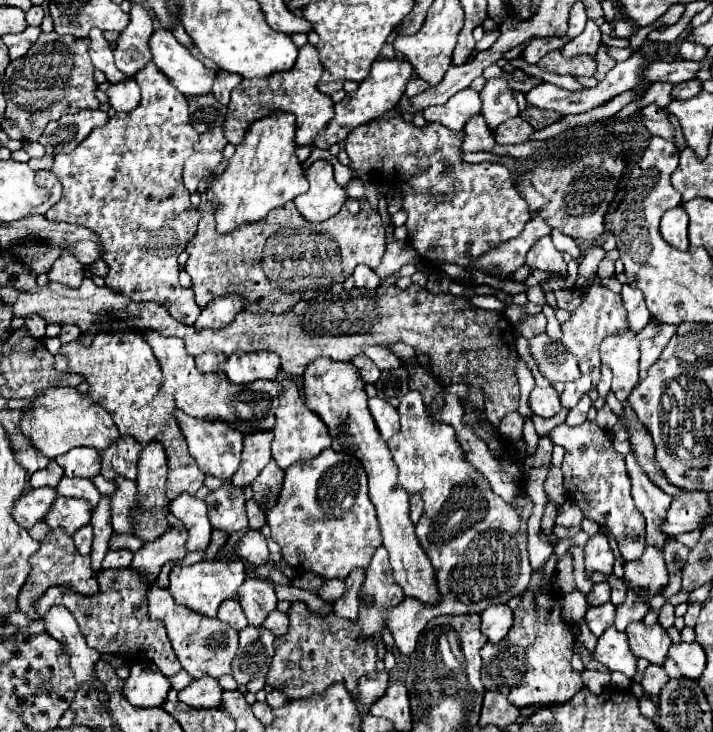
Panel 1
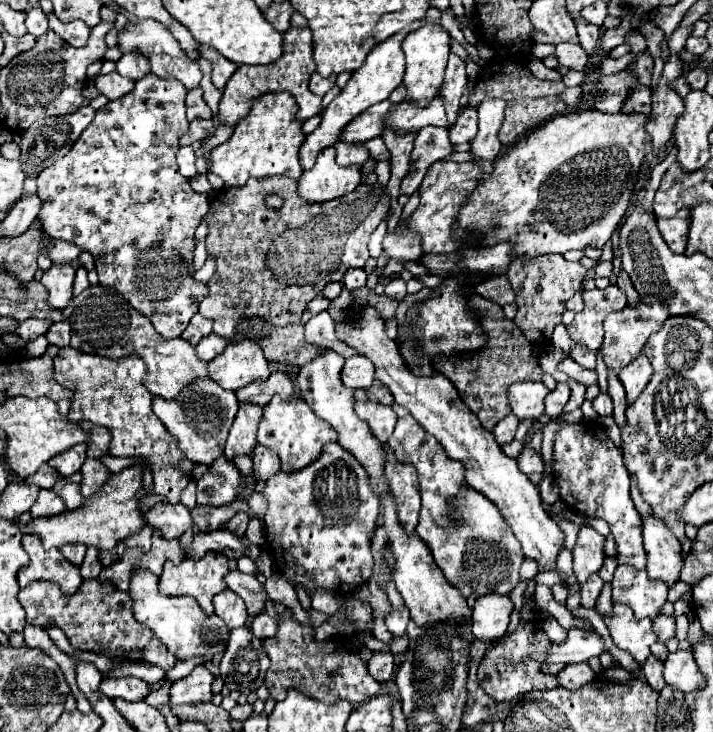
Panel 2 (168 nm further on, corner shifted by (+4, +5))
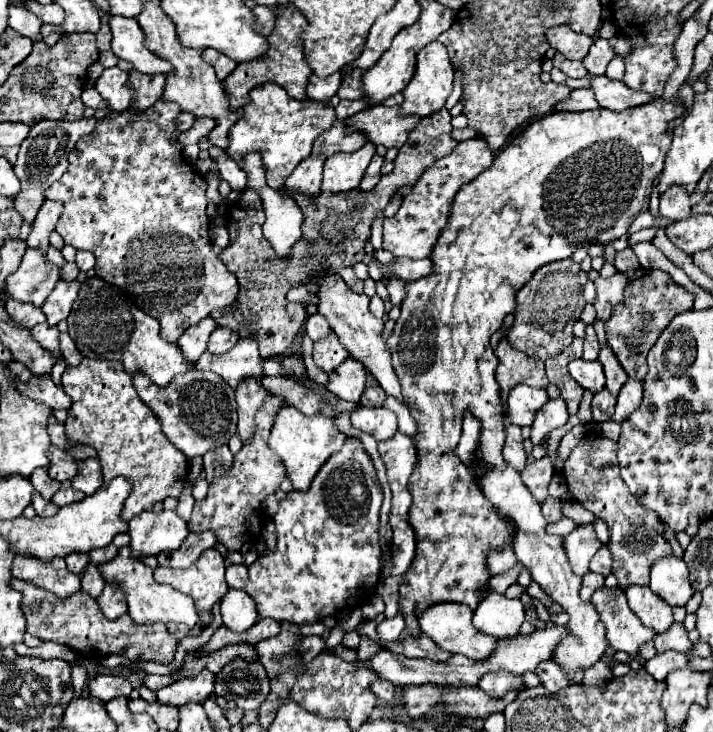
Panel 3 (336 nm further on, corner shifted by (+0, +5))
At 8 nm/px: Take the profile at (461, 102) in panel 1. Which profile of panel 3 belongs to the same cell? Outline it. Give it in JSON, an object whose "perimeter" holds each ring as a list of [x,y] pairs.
{"perimeter":[[[369,106],[355,116],[347,118],[347,132],[361,132],[373,144],[383,144],[385,148],[401,148],[407,140],[407,134],[417,126],[419,118],[415,116],[397,116],[399,106]]]}

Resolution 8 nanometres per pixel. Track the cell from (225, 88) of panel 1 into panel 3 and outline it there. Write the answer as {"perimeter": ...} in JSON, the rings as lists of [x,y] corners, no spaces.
{"perimeter":[[[205,50],[205,52],[203,52],[203,60],[209,62],[209,64],[215,68],[219,80],[225,80],[225,78],[233,72],[233,68],[237,66],[235,60],[227,58],[227,56],[223,56],[221,52],[215,52],[215,50]]]}

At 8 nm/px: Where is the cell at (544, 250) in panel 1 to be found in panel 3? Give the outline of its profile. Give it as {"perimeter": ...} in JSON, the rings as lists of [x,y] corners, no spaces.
{"perimeter":[[[571,258],[539,268],[533,278],[517,292],[515,322],[505,336],[509,344],[537,360],[549,360],[551,356],[563,352],[563,348],[569,348],[575,338],[573,324],[579,320],[585,308],[585,298],[581,296],[585,282],[587,274]]]}

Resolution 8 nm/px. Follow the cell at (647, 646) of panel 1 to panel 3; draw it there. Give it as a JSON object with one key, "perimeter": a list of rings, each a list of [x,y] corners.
{"perimeter":[[[601,586],[593,592],[591,602],[601,614],[601,622],[607,628],[607,640],[613,650],[635,656],[641,644],[653,640],[655,632],[645,628],[641,620],[629,610],[625,592],[621,588]]]}

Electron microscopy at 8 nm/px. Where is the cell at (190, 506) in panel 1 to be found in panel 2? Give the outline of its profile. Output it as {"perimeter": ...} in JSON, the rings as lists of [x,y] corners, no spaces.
{"perimeter":[[[159,502],[145,514],[145,520],[151,528],[161,530],[165,538],[179,538],[183,532],[193,528],[191,510],[183,504]]]}

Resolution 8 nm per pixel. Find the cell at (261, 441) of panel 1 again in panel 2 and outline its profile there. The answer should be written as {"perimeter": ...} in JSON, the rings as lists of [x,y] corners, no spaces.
{"perimeter":[[[241,402],[237,418],[229,430],[229,438],[225,444],[225,458],[233,460],[237,454],[251,456],[257,446],[257,426],[263,420],[263,408]]]}

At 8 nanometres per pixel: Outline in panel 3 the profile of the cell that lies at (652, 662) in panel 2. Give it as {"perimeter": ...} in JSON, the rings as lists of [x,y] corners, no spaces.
{"perimeter":[[[667,650],[663,654],[657,654],[655,658],[651,658],[647,664],[645,664],[645,670],[659,682],[663,682],[667,678],[669,672],[673,672],[675,668],[685,668],[689,662],[687,654],[681,654],[681,652],[675,652],[675,650]]]}

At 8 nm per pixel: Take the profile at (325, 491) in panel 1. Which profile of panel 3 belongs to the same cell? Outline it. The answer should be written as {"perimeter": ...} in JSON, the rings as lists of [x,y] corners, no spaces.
{"perimeter":[[[347,438],[343,450],[323,464],[309,492],[293,490],[279,502],[279,510],[273,516],[277,528],[277,546],[269,556],[257,558],[249,566],[249,578],[245,584],[247,594],[257,602],[259,616],[273,618],[277,622],[289,620],[293,624],[315,624],[325,616],[333,616],[347,608],[357,608],[359,604],[369,602],[381,578],[381,504],[383,490],[367,450],[363,448],[361,440]]]}

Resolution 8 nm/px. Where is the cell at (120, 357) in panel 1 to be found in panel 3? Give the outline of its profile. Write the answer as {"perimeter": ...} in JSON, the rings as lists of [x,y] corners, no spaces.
{"perimeter":[[[85,358],[77,368],[65,370],[63,390],[73,400],[65,422],[69,440],[95,448],[103,486],[115,476],[125,476],[133,486],[123,506],[127,522],[143,510],[153,510],[155,502],[181,494],[187,478],[187,458],[165,438],[159,420],[137,396],[131,374],[125,372],[121,362]]]}

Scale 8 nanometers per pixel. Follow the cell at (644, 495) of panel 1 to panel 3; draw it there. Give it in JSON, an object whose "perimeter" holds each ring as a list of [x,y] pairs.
{"perimeter":[[[667,556],[655,562],[651,568],[651,592],[663,596],[669,606],[685,606],[693,596],[689,582],[689,570],[683,558]]]}

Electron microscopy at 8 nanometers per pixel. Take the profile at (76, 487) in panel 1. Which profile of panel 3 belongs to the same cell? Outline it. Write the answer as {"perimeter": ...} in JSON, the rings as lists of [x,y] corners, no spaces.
{"perimeter":[[[61,488],[55,492],[55,496],[51,498],[53,504],[57,504],[59,508],[63,506],[69,506],[69,504],[75,504],[75,502],[81,502],[85,498],[83,492],[73,492],[71,488]]]}

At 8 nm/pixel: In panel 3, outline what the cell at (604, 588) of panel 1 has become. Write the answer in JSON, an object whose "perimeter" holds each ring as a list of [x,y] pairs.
{"perimeter":[[[587,572],[587,576],[583,576],[581,598],[583,598],[583,600],[589,600],[589,598],[591,598],[591,594],[593,594],[597,588],[601,588],[603,580],[605,580],[605,578],[603,578],[601,574],[595,574],[595,572]]]}

